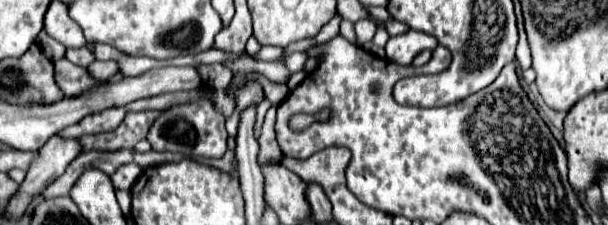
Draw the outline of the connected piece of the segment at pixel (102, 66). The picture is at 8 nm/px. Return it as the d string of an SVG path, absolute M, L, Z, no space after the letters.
M94 61L86 67L86 71L96 81L108 81L112 75L118 73L118 65L114 61Z

